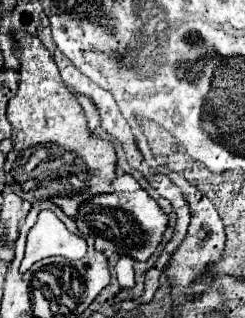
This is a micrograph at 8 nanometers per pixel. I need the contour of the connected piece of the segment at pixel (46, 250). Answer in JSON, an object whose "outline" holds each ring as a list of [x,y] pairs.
{"outline":[[[42,210],[36,224],[28,232],[26,254],[20,264],[20,272],[26,272],[34,262],[46,256],[64,256],[70,260],[80,260],[86,254],[86,240],[78,234],[68,232],[68,228],[50,212]]]}

